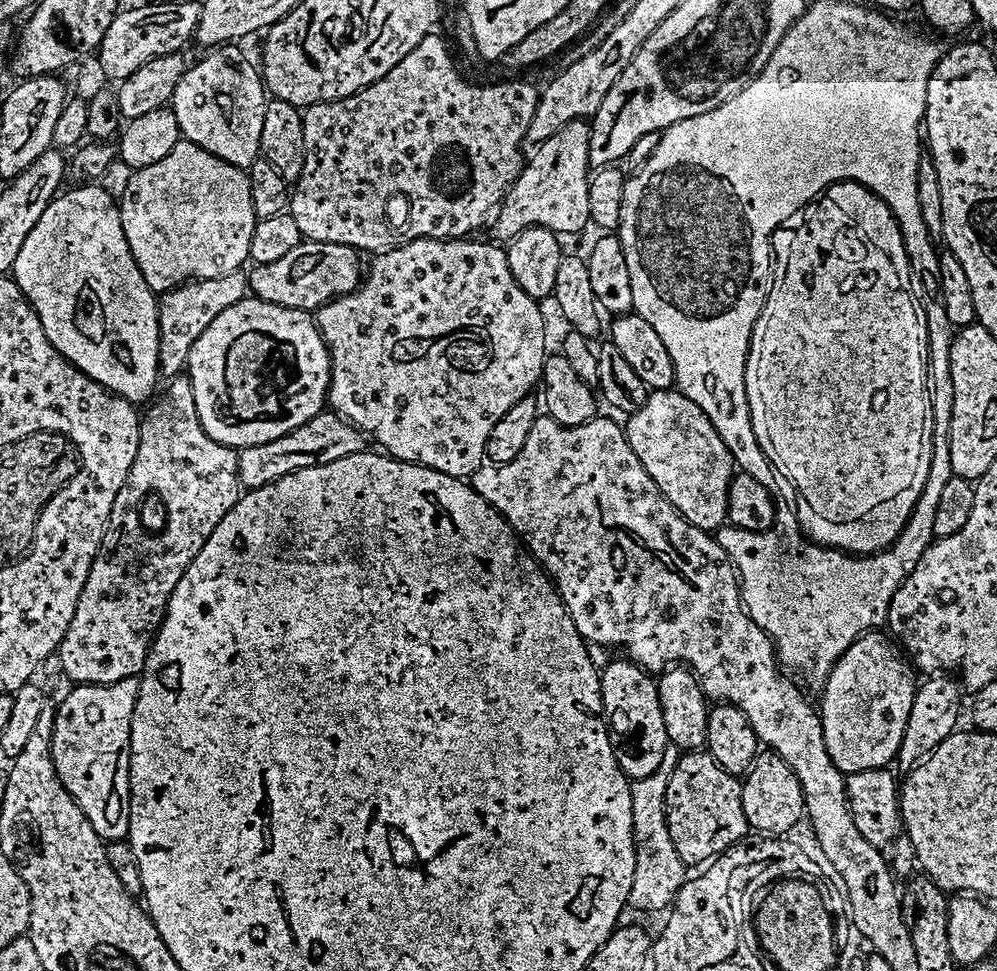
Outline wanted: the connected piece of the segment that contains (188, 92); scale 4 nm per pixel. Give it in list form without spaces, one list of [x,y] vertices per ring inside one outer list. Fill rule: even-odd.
[[[233,43],[221,44],[209,49],[198,64],[189,65],[170,101],[170,107],[178,118],[181,135],[192,144],[206,149],[221,160],[236,167],[247,168],[259,157],[262,132],[262,117],[268,100],[263,77],[257,65],[245,58],[239,45]]]

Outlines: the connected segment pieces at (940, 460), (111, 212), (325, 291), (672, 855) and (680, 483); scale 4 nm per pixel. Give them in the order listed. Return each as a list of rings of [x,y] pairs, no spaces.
[[[930,412],[930,420],[932,423],[930,428],[932,440],[930,474],[926,474],[926,486],[922,486],[922,494],[918,494],[918,502],[914,506],[910,518],[904,524],[904,528],[897,535],[896,540],[887,548],[882,548],[875,554],[845,554],[843,551],[835,548],[815,543],[811,539],[806,538],[805,533],[801,529],[797,513],[795,511],[792,513],[790,509],[784,507],[781,507],[779,511],[777,511],[775,524],[773,524],[766,532],[746,532],[743,534],[732,534],[736,536],[721,535],[719,537],[722,550],[726,550],[726,554],[732,559],[736,569],[736,575],[740,582],[740,598],[744,601],[744,611],[747,612],[749,618],[771,638],[779,663],[783,665],[789,673],[797,672],[798,675],[805,676],[810,683],[816,684],[816,686],[823,685],[828,677],[828,672],[831,671],[840,655],[846,651],[847,648],[859,638],[859,636],[863,635],[865,632],[879,629],[881,625],[887,621],[888,603],[892,601],[893,594],[898,590],[900,583],[908,577],[910,570],[914,570],[918,558],[922,558],[922,554],[934,539],[932,535],[932,527],[934,526],[934,513],[938,507],[938,497],[942,495],[942,490],[946,487],[948,479],[953,476],[952,467],[950,466],[950,446],[948,445],[948,423],[950,422],[951,417],[952,416],[944,416],[944,412]]]
[[[84,182],[72,187],[76,188],[69,192],[61,191],[56,199],[49,202],[46,210],[42,210],[42,218],[34,222],[34,230],[26,234],[26,242],[22,242],[22,250],[18,250],[11,275],[38,314],[42,330],[54,350],[109,392],[115,392],[132,401],[133,405],[140,406],[153,395],[152,387],[160,376],[158,296],[146,278],[142,278],[134,262],[122,230],[117,201],[96,182]]]
[[[301,239],[294,250],[274,262],[257,264],[247,273],[251,295],[283,308],[297,308],[306,313],[319,310],[329,300],[350,294],[362,283],[362,268],[357,249],[338,242]]]
[[[665,754],[662,758],[662,766],[658,766],[654,774],[646,774],[646,778],[631,781],[630,810],[636,857],[634,858],[634,882],[630,886],[628,904],[646,914],[660,911],[663,913],[676,899],[678,890],[686,879],[686,873],[684,873],[686,865],[682,862],[682,858],[678,858],[678,850],[674,850],[674,841],[670,839],[666,814],[666,782],[670,782],[670,774],[676,762],[675,755]]]
[[[679,390],[649,391],[646,402],[636,412],[627,417],[626,435],[634,454],[638,454],[638,462],[646,466],[646,474],[654,478],[658,490],[679,510],[685,520],[698,526],[703,532],[712,534],[716,527],[728,518],[728,491],[734,475],[734,465],[730,450],[726,450],[726,442],[718,438],[718,430],[706,418],[706,414],[690,398],[686,398]]]

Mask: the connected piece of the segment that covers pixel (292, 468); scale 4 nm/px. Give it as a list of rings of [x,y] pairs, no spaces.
[[[335,410],[319,412],[314,418],[310,418],[305,424],[274,442],[262,442],[258,446],[239,449],[240,483],[245,489],[261,488],[271,480],[297,472],[299,468],[334,462],[338,458],[346,458],[355,452],[365,451],[364,440],[366,441],[365,433],[361,432],[356,425],[349,424],[339,412]]]

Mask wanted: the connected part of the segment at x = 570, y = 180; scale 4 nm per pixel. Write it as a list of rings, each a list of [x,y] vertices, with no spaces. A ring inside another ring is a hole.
[[[576,120],[573,124],[562,126],[546,141],[539,145],[536,153],[527,157],[526,163],[520,170],[520,177],[508,188],[508,193],[500,201],[495,213],[496,236],[500,242],[511,241],[522,230],[527,228],[549,228],[557,234],[564,232],[580,232],[584,227],[589,227],[590,221],[590,194],[588,193],[588,155],[590,142],[588,141],[589,125],[584,120]]]

